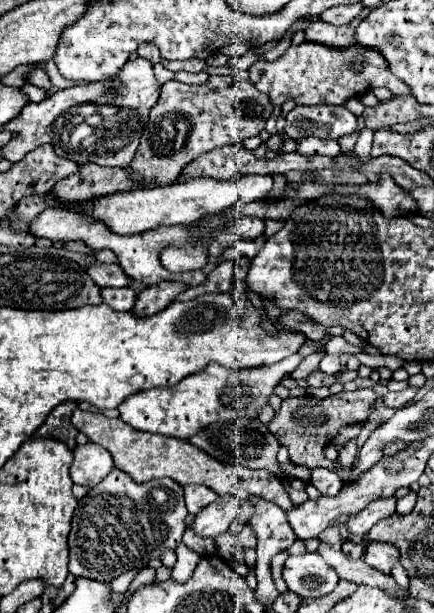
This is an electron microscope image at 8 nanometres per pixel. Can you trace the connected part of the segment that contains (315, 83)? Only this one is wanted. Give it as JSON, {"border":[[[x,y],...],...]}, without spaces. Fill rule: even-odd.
{"border":[[[302,42],[300,46],[290,46],[278,60],[274,62],[256,62],[250,66],[248,70],[248,78],[252,80],[252,84],[264,92],[274,108],[280,108],[284,102],[294,100],[296,104],[346,104],[346,100],[362,96],[364,92],[372,90],[372,88],[388,88],[392,94],[400,96],[400,94],[410,94],[410,86],[404,84],[402,80],[398,80],[390,68],[386,58],[382,56],[382,52],[378,52],[376,48],[364,48],[360,44],[354,44],[350,48],[330,48],[318,42]]]}

